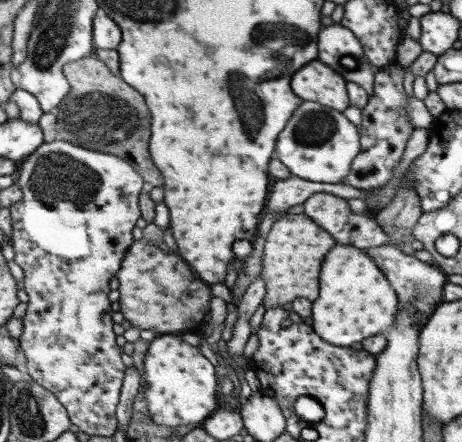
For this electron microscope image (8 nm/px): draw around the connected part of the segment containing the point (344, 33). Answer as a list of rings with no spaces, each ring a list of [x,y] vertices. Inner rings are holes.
[[[334,23],[334,26],[328,26],[320,32],[318,58],[332,66],[332,70],[336,70],[344,81],[366,88],[372,97],[376,67],[368,60],[356,35],[348,27]]]

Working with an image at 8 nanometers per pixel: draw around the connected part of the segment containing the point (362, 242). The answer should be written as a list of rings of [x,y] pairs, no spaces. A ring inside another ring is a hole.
[[[328,193],[312,194],[312,198],[304,202],[304,208],[306,208],[304,214],[308,214],[317,226],[334,236],[337,244],[355,246],[363,250],[389,244],[389,236],[377,224],[374,217],[354,214],[345,198]]]

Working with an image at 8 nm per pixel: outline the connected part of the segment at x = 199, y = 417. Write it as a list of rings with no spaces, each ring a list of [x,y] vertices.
[[[158,334],[149,343],[144,356],[143,391],[149,418],[158,426],[201,425],[218,407],[217,373],[199,347],[186,343],[181,337]]]

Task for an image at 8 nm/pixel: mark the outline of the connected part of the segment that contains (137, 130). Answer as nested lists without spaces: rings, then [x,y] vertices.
[[[94,54],[65,64],[63,73],[70,91],[58,108],[52,110],[58,119],[56,140],[119,156],[135,167],[147,187],[162,186],[162,174],[158,172],[149,154],[150,112],[144,104],[144,98],[121,77],[112,74],[106,64]]]

